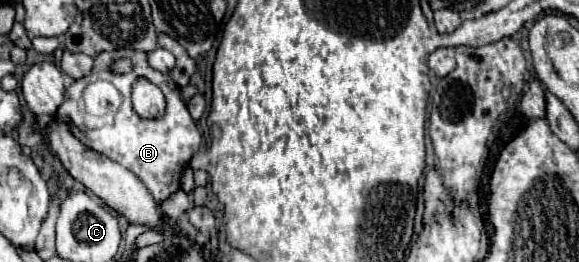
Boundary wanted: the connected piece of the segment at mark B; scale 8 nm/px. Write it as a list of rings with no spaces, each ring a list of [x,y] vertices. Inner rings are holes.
[[[114,50],[114,52],[102,52],[100,56],[94,58],[94,68],[88,76],[80,78],[80,80],[74,80],[70,84],[70,88],[66,90],[66,100],[64,104],[58,108],[54,120],[58,122],[68,122],[70,120],[70,128],[72,128],[72,134],[88,148],[94,148],[96,152],[108,156],[110,160],[122,164],[124,168],[132,170],[146,186],[148,190],[152,192],[154,200],[156,202],[164,202],[170,194],[178,192],[180,190],[180,176],[184,172],[184,166],[190,162],[192,154],[198,150],[200,146],[200,132],[196,128],[196,124],[192,122],[192,116],[182,100],[182,94],[178,98],[178,84],[170,78],[170,74],[164,74],[164,72],[158,72],[154,70],[150,64],[148,64],[148,58],[146,58],[146,52],[132,52],[132,50]],[[120,58],[130,58],[132,60],[132,72],[128,74],[116,74],[110,70],[112,62],[114,60],[120,60]],[[138,76],[144,76],[148,78],[150,82],[154,82],[156,86],[162,88],[164,96],[166,96],[166,102],[168,102],[168,108],[166,108],[166,114],[158,120],[144,120],[140,118],[134,108],[132,108],[132,100],[130,100],[130,88],[132,88],[132,82],[138,78]],[[96,80],[108,80],[112,82],[118,92],[124,96],[122,100],[122,106],[118,108],[116,116],[114,116],[114,122],[112,124],[106,124],[98,130],[90,130],[84,126],[84,118],[80,114],[80,98],[82,98],[82,90],[90,84],[90,82],[96,82]]]

